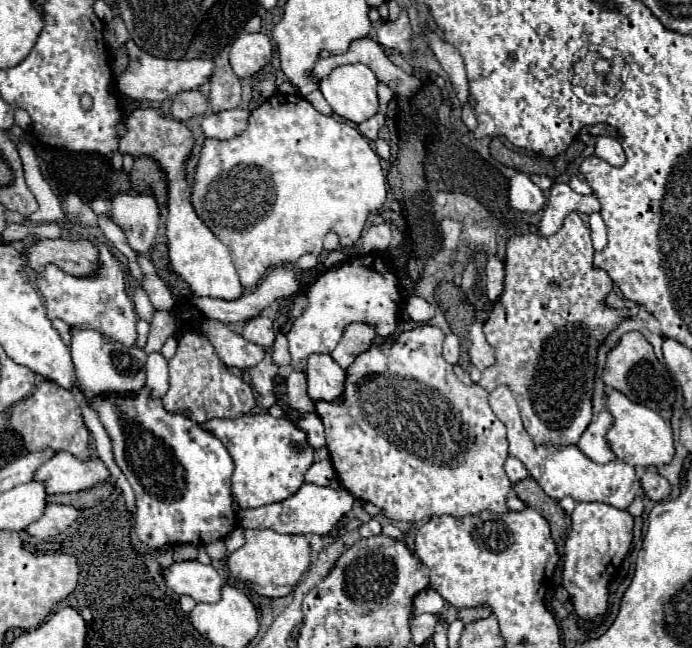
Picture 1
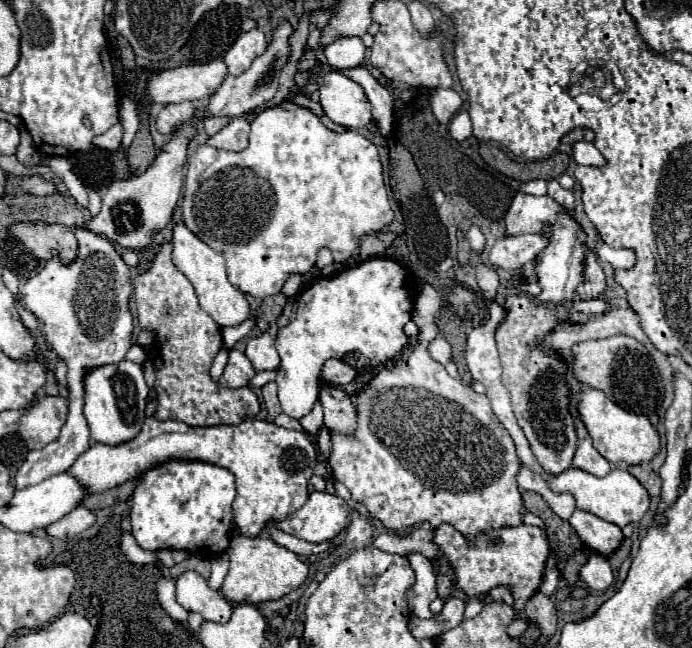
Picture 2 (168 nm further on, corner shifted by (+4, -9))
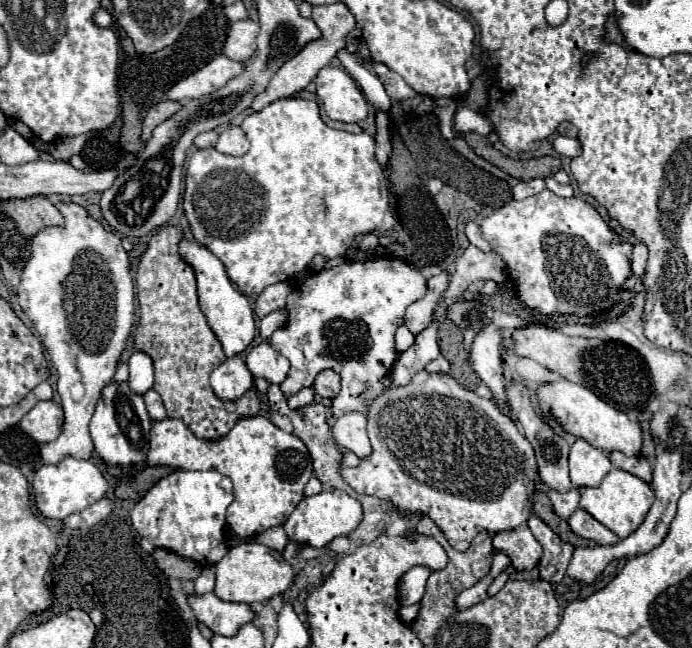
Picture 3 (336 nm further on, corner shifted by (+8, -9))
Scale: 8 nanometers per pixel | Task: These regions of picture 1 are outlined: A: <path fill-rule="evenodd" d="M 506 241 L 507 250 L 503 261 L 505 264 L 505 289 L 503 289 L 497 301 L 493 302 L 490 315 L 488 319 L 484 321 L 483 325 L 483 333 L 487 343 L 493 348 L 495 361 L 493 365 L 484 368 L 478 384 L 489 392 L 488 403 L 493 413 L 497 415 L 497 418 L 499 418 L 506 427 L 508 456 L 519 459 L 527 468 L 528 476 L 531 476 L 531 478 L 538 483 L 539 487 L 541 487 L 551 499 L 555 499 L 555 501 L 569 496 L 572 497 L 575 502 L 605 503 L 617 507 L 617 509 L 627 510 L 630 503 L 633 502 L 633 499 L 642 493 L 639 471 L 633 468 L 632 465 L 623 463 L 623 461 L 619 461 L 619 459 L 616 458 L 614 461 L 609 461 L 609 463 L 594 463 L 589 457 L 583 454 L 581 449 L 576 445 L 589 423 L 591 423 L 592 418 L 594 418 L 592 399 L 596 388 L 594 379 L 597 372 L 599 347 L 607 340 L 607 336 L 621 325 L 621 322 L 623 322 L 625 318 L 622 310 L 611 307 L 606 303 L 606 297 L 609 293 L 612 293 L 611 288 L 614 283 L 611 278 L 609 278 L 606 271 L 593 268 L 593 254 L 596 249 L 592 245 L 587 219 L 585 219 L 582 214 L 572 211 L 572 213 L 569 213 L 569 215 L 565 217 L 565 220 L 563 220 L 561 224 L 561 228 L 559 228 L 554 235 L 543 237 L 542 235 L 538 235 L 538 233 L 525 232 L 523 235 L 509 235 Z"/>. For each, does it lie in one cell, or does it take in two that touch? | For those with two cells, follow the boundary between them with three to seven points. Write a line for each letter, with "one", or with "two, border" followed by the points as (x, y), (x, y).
A: two, border (489, 392), (499, 385), (508, 388), (517, 403), (524, 430), (535, 443), (575, 445)

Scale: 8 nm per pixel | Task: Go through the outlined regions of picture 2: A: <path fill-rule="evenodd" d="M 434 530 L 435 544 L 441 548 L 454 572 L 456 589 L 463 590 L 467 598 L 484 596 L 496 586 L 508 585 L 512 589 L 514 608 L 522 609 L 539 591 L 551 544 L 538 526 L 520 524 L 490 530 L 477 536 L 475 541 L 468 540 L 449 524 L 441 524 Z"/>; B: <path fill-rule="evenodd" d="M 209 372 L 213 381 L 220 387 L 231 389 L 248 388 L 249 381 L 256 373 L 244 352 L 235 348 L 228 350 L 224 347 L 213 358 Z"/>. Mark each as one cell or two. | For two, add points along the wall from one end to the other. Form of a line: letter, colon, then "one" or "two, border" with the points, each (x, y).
A: one
B: two, border (230, 350), (224, 366), (218, 382)

